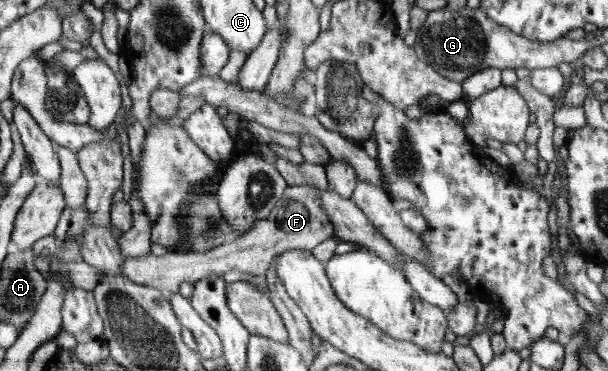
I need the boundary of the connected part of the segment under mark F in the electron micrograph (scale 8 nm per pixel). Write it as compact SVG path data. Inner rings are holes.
M310 185L287 186L282 200L278 202L269 217L257 221L251 230L243 236L235 237L205 252L177 253L168 251L162 256L147 254L143 258L129 258L123 264L123 274L131 282L142 283L143 286L154 287L164 293L179 290L183 282L199 282L209 274L225 274L231 270L249 272L253 275L266 276L270 262L289 248L313 250L321 241L335 236L335 228L329 215L323 209L317 188Z

